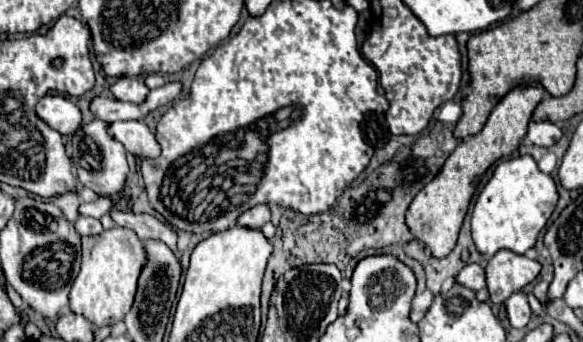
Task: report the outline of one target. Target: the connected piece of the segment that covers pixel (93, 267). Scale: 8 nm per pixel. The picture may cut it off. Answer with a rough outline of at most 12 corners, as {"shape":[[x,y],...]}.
{"shape":[[114,226],[82,238],[70,308],[96,326],[134,302],[146,250]]}

